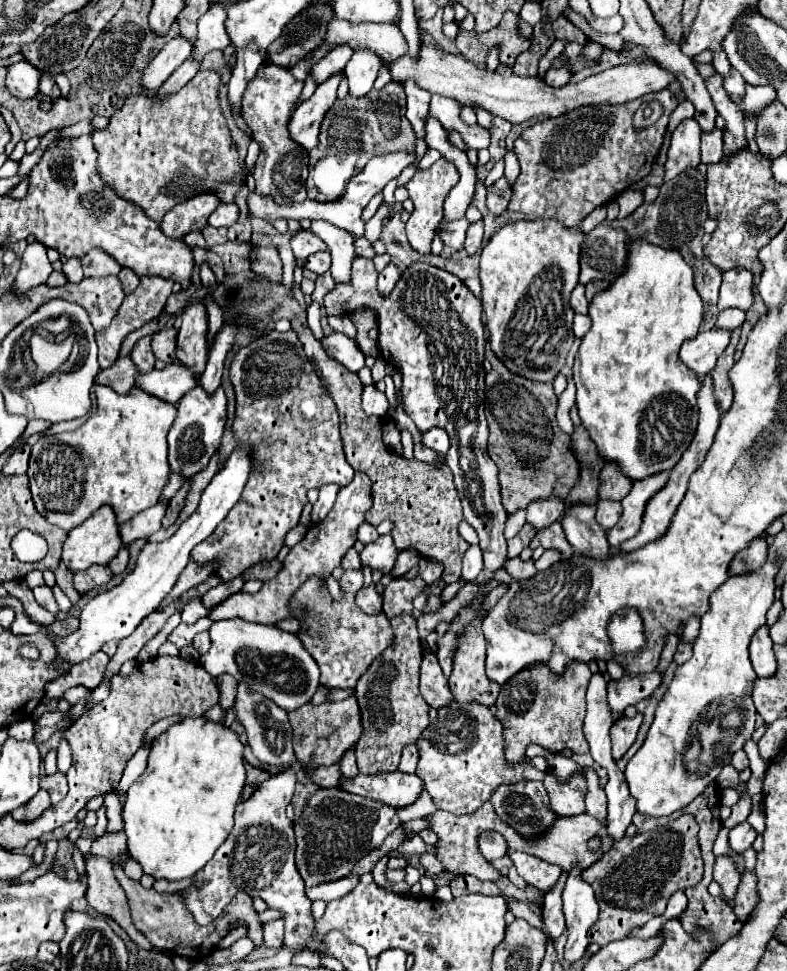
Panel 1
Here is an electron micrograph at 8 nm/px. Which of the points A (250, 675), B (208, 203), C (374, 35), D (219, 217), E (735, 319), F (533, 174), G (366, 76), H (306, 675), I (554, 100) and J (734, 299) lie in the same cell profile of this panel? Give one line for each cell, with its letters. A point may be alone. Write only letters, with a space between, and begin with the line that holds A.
A H
B
C
D
E
F
G
I
J

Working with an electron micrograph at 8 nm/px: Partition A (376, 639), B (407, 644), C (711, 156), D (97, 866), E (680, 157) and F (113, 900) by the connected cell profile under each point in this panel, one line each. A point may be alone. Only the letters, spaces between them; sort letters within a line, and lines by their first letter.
A
B
C
D F
E

